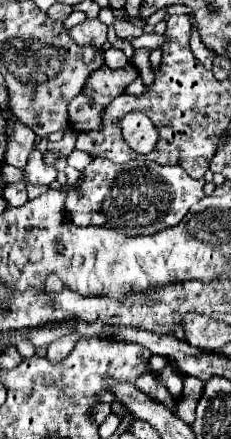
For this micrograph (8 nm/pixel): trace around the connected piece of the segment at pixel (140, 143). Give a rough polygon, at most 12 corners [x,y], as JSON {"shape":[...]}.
{"shape":[[145,113],[125,115],[121,129],[127,145],[149,153],[159,139]]}

